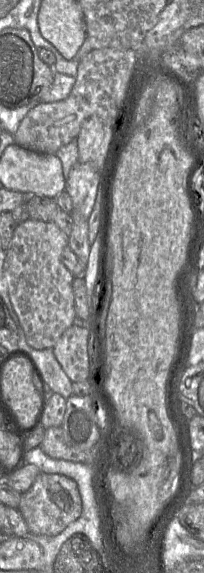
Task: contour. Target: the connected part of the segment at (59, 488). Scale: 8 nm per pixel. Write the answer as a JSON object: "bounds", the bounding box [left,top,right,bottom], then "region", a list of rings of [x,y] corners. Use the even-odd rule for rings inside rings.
{"bounds":[18,472,82,535],"region":[[[40,472],[32,486],[21,495],[18,510],[27,523],[29,534],[58,535],[81,515],[82,500],[77,483],[62,474]]]}

